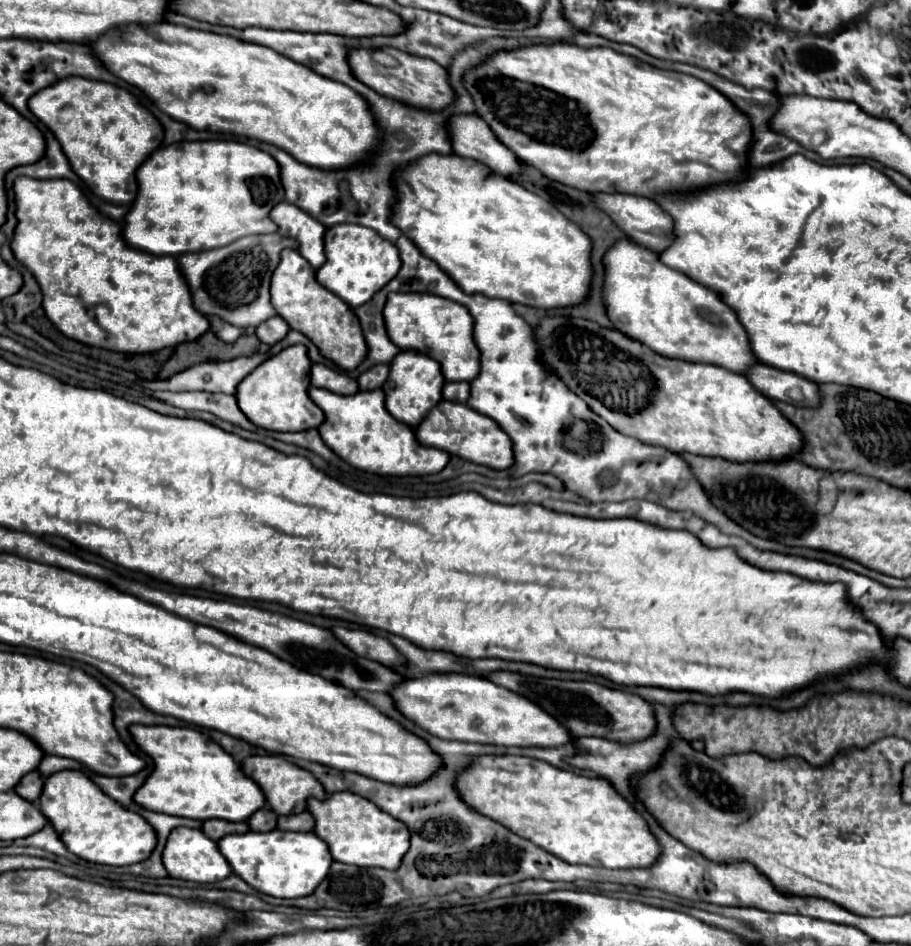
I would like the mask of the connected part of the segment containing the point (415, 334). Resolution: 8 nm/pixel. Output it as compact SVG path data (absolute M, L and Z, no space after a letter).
M390 294L384 306L384 320L390 340L402 350L418 350L436 358L448 382L470 382L478 376L478 348L472 338L472 316L458 302L434 294Z

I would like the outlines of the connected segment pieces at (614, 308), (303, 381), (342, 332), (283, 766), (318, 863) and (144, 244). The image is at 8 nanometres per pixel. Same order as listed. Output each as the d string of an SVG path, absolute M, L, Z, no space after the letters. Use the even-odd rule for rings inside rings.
M628 238L616 240L604 254L604 286L602 286L602 298L604 298L604 308L610 318L610 322L616 326L616 330L628 334L630 338L636 338L650 346L654 352L664 354L668 358L682 358L690 362L710 362L722 368L728 368L736 374L744 374L748 366L756 362L750 346L748 346L748 336L742 324L738 322L734 310L730 310L716 292L704 288L702 284L694 282L680 270L674 270L658 260L658 256L644 248L638 246L636 242Z
M294 344L278 352L276 356L268 358L268 362L256 366L244 382L236 388L236 400L240 410L246 414L246 418L268 430L278 432L300 432L318 428L324 422L324 412L310 400L308 386L310 386L310 358L308 350L302 344Z
M296 250L282 252L280 264L272 274L270 296L274 310L288 322L292 330L310 338L324 358L332 360L342 370L354 370L362 364L368 348L354 310L318 284L316 272Z
M248 756L248 758L244 758L240 768L248 778L252 778L260 786L260 790L266 796L266 804L276 814L292 814L294 808L300 802L304 802L306 798L320 798L320 800L326 798L322 784L308 770L302 770L296 764L292 764L280 756Z
M248 832L224 836L218 842L222 856L228 860L232 872L240 876L254 890L276 898L300 898L314 892L314 888L328 874L332 856L328 846L314 832Z
M184 140L178 144L162 146L142 162L140 170L136 172L136 180L140 184L140 192L124 216L124 238L132 248L150 254L180 256L188 252L220 248L250 234L272 234L278 228L268 218L272 206L284 200L278 162L270 154L250 144L234 140Z

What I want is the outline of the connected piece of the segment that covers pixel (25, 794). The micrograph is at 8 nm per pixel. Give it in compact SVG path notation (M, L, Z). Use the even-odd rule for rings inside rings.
M28 772L26 776L22 776L22 780L16 784L14 792L20 796L20 798L26 798L28 802L36 802L40 792L42 792L42 776L38 772Z

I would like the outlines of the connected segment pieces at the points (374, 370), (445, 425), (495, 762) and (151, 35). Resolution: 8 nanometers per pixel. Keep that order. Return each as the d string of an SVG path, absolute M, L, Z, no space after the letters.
M376 364L358 376L358 386L360 386L360 390L380 388L386 378L388 378L388 364Z
M440 400L428 412L428 416L416 426L414 432L416 432L416 440L422 446L432 446L432 448L444 450L448 454L460 456L474 464L482 464L482 466L488 466L494 470L506 470L514 462L512 442L510 442L508 434L504 434L504 430L500 430L500 426L492 418L478 414L476 410L472 410L460 402Z
M474 756L472 764L456 774L456 790L480 814L508 826L514 834L556 854L568 864L602 868L648 868L656 862L660 846L650 834L646 820L602 778L588 778L558 770L548 762L526 756Z
M158 22L112 28L94 40L90 50L108 72L140 88L170 118L196 130L230 132L236 136L256 138L286 150L308 166L322 170L336 170L360 162L378 144L376 122L364 98L360 98L346 84L328 80L262 44L244 42L224 34L202 32L182 24Z

